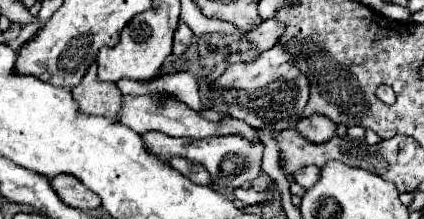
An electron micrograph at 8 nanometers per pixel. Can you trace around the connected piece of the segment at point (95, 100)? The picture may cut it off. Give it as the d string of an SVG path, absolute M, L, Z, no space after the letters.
M96 62L90 64L88 72L84 74L82 82L72 88L74 100L80 104L80 110L84 114L94 114L94 116L108 116L116 118L120 110L120 98L122 92L118 90L116 84L112 82L98 82L96 74Z

